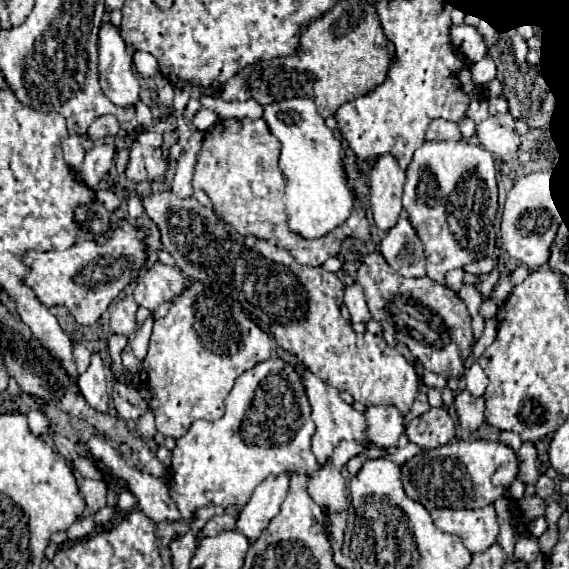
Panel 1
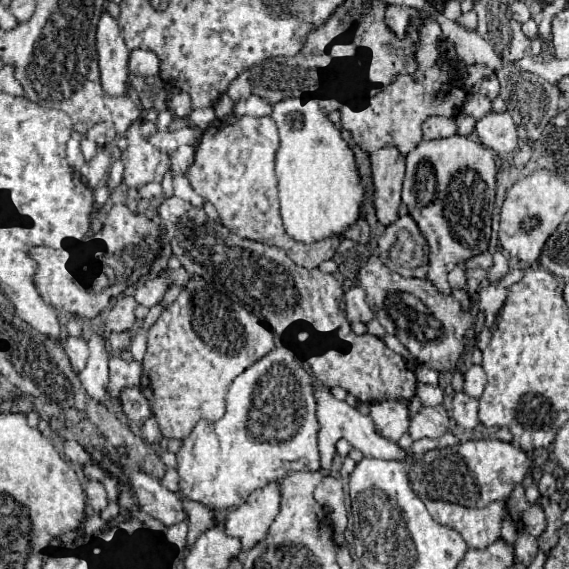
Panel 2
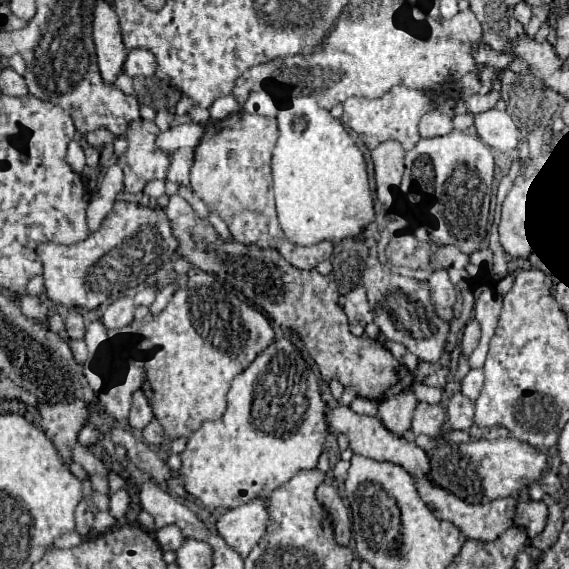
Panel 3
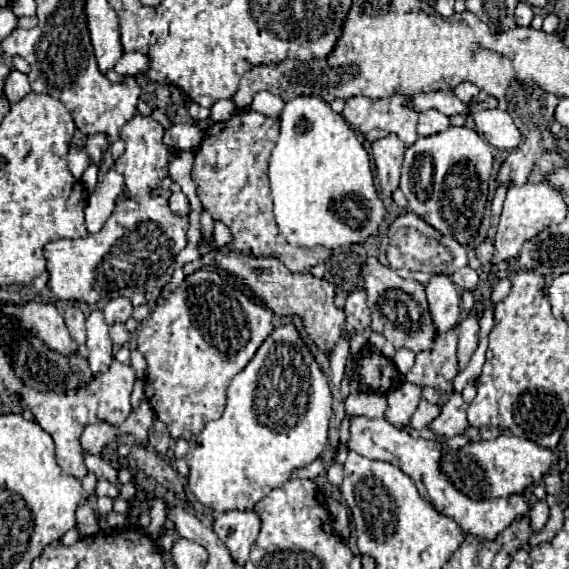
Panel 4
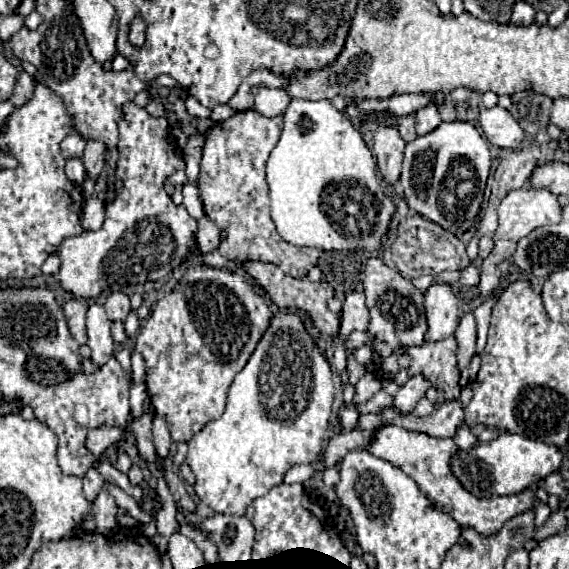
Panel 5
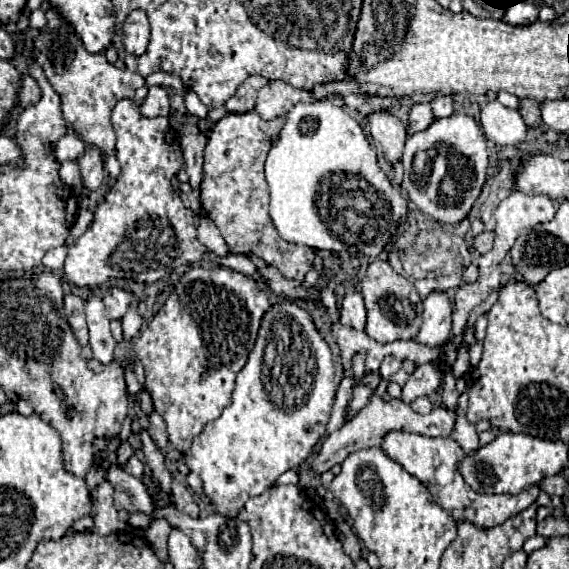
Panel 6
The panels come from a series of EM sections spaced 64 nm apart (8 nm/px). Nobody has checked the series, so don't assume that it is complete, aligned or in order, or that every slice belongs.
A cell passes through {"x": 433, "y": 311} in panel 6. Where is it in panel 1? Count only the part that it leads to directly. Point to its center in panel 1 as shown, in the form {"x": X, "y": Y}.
{"x": 451, "y": 192}

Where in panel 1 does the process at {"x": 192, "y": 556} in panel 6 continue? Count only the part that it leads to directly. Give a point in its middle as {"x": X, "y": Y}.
{"x": 222, "y": 558}

